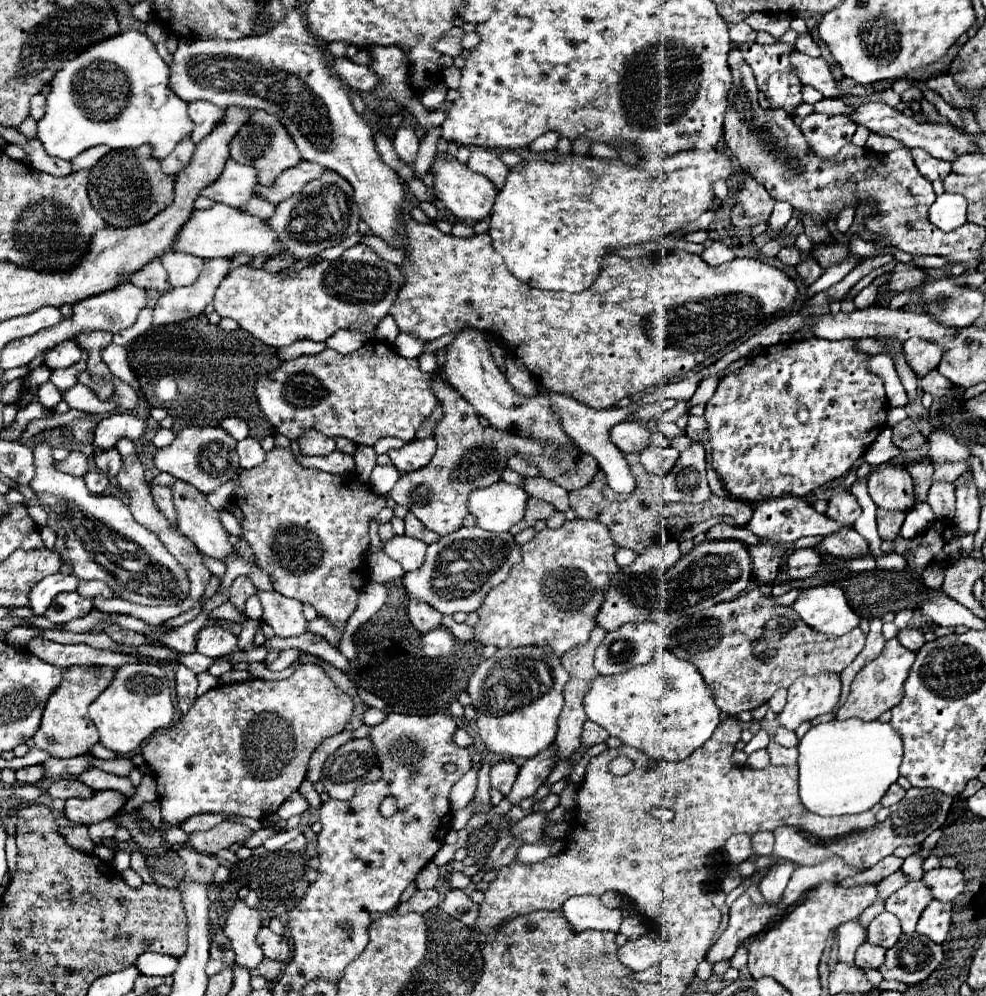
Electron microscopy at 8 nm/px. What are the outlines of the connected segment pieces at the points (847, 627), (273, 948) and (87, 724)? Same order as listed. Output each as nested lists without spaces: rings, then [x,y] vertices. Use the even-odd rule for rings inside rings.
[[[819,585],[803,589],[791,609],[815,631],[845,635],[859,625],[859,615],[851,611],[845,593],[837,585]]]
[[[261,927],[261,931],[257,933],[257,945],[263,949],[265,957],[269,959],[277,959],[277,961],[289,961],[289,939],[285,935],[275,935],[269,927]]]
[[[69,667],[69,671],[63,677],[63,683],[59,685],[59,689],[49,697],[45,711],[43,711],[43,719],[41,719],[41,727],[37,729],[37,733],[33,735],[33,741],[39,749],[47,751],[53,757],[61,757],[61,759],[69,759],[69,757],[77,757],[77,755],[85,755],[91,751],[91,747],[99,741],[99,731],[93,725],[93,721],[89,719],[87,707],[107,689],[107,685],[113,679],[115,669],[111,667],[101,667],[101,673],[97,675],[93,667]]]

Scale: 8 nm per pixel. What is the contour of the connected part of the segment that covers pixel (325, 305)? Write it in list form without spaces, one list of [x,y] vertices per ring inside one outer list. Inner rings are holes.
[[[357,243],[343,251],[343,255],[335,261],[321,261],[311,263],[297,273],[269,273],[265,269],[249,269],[237,267],[233,269],[219,285],[213,307],[221,317],[235,319],[239,327],[251,333],[255,339],[263,341],[271,347],[285,347],[299,339],[311,341],[325,341],[337,329],[357,329],[357,331],[373,331],[381,319],[389,313],[389,307],[397,299],[399,289],[403,287],[403,273],[397,265],[381,259],[369,245]]]

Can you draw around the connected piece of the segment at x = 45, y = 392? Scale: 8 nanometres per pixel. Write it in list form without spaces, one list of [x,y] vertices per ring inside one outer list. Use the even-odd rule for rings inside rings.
[[[47,381],[47,383],[43,383],[41,387],[39,387],[39,403],[43,405],[43,407],[55,407],[61,399],[63,399],[63,395],[59,393],[59,389],[51,383],[51,381]]]

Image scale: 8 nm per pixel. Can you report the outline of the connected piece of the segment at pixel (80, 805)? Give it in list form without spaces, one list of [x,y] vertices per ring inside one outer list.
[[[95,791],[89,799],[67,799],[65,803],[65,817],[69,817],[73,823],[91,825],[99,823],[111,815],[115,815],[123,805],[127,797],[119,791]]]

